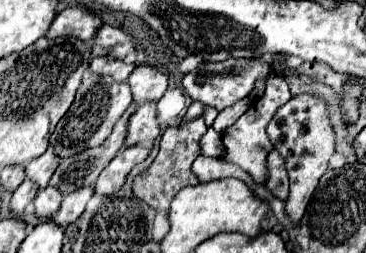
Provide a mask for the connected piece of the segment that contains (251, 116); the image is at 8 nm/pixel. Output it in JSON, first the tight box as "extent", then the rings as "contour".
{"extent":[219,75,291,183],"contour":[[[277,75],[269,77],[269,79],[267,79],[267,91],[265,91],[265,95],[263,95],[259,101],[255,101],[231,127],[225,129],[225,133],[223,133],[225,155],[219,157],[219,159],[239,165],[243,171],[247,171],[247,173],[253,177],[255,183],[265,183],[265,179],[267,179],[265,159],[267,159],[267,153],[273,149],[273,145],[271,145],[271,141],[269,141],[267,133],[265,133],[265,127],[267,127],[267,123],[271,121],[273,113],[275,113],[283,103],[287,103],[289,97],[291,97],[291,95],[289,95],[289,87],[287,87],[285,79],[283,79],[283,77],[277,77]]]}

